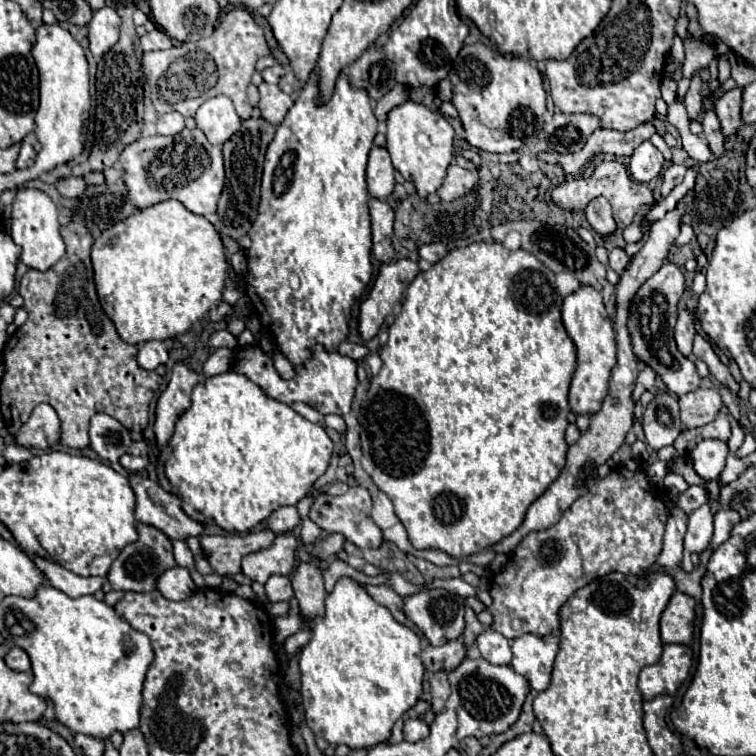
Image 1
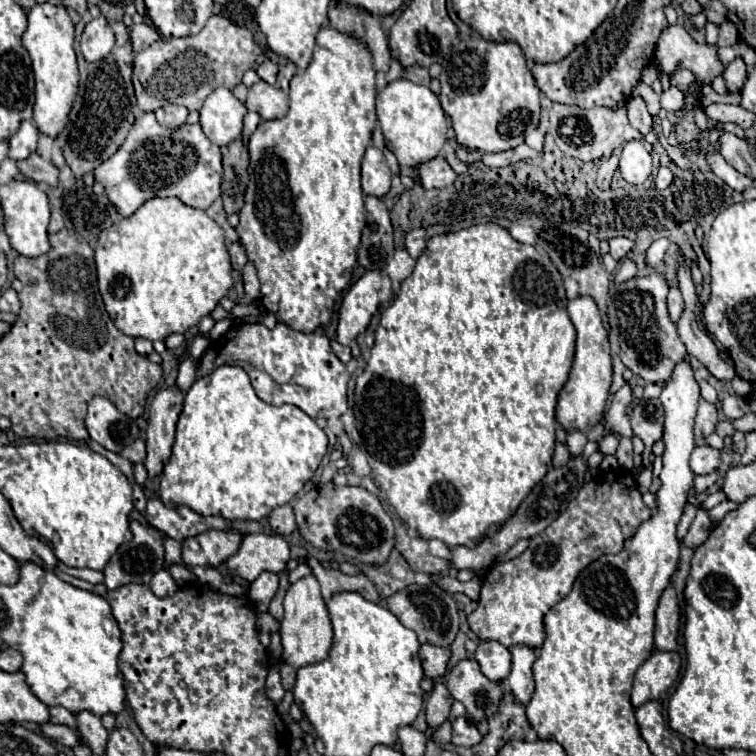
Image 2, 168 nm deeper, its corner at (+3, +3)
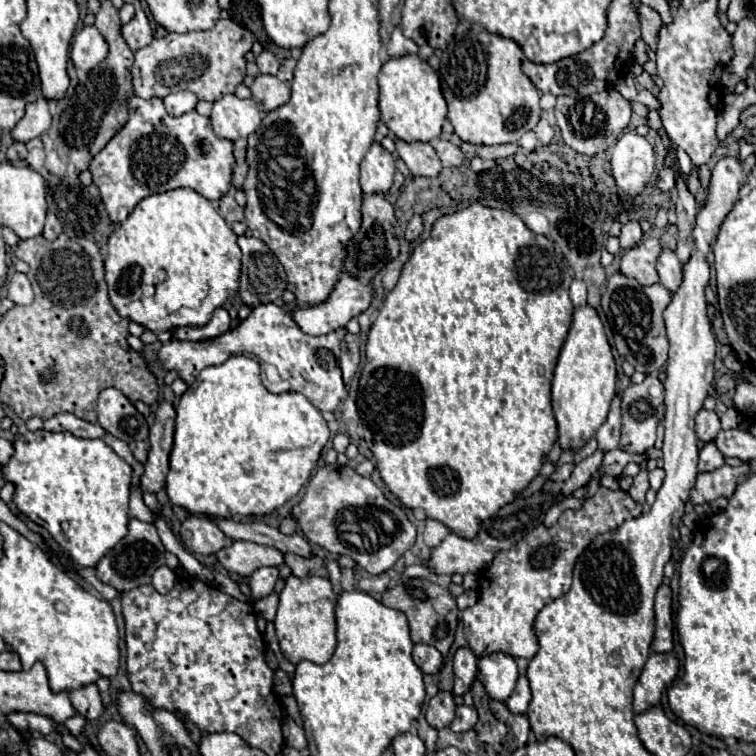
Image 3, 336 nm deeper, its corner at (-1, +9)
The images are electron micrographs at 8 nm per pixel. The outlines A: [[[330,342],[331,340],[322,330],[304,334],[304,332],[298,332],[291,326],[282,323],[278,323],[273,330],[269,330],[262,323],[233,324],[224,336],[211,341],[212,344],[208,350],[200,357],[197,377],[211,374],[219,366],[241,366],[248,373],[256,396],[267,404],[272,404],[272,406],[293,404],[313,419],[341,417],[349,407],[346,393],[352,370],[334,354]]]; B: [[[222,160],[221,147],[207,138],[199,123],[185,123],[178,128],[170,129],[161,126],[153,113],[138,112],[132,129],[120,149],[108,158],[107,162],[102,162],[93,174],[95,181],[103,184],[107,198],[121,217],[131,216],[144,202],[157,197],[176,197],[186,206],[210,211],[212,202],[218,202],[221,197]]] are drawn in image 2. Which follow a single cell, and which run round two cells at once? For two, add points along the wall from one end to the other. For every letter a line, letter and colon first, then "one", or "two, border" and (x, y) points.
A: one
B: one

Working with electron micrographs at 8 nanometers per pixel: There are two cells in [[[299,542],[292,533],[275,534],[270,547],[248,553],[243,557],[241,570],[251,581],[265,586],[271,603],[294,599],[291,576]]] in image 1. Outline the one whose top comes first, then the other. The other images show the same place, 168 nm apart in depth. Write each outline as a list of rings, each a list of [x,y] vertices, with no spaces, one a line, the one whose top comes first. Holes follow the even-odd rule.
[[[292,533],[275,534],[270,547],[248,553],[243,557],[241,570],[251,581],[264,585],[271,575],[292,576],[294,558],[299,542]]]
[[[271,575],[266,583],[264,583],[264,586],[265,595],[271,603],[290,601],[291,599],[294,599],[290,576]]]

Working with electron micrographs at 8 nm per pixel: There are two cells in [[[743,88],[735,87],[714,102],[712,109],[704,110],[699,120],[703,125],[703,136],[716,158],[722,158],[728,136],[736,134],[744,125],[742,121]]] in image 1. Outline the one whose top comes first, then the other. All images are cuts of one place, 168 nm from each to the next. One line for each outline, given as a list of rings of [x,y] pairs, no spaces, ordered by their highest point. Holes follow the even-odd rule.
[[[735,87],[724,93],[721,98],[714,102],[717,118],[720,121],[724,136],[736,134],[739,128],[744,125],[742,121],[742,93],[743,88]]]
[[[713,108],[704,110],[699,120],[703,125],[703,136],[706,138],[709,148],[711,148],[716,158],[722,158],[726,154],[725,144],[727,137],[722,132],[715,110]]]

